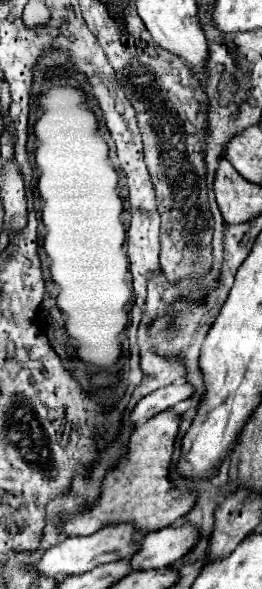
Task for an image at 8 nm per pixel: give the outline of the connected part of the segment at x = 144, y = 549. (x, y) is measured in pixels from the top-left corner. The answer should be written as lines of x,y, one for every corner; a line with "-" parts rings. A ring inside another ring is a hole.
190,524
178,528
164,528
148,532
138,538
140,550
132,554
130,562
134,570
158,570
174,564
182,558
198,540
198,530

